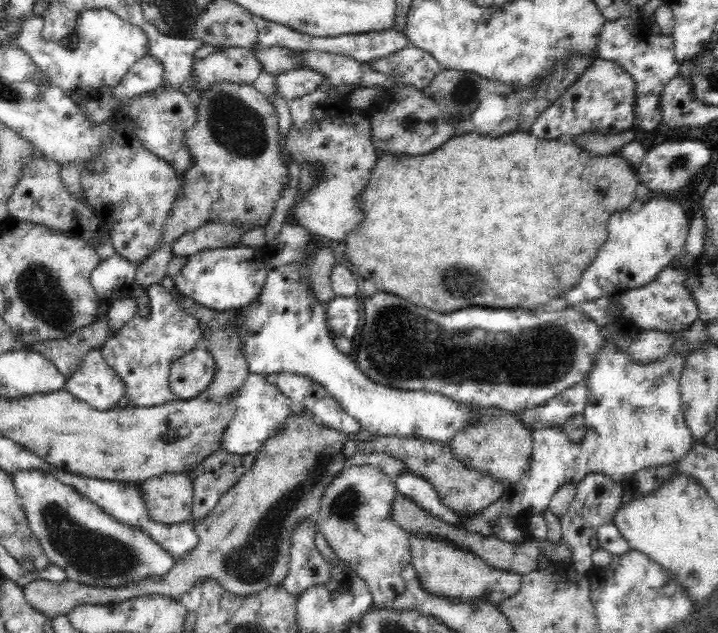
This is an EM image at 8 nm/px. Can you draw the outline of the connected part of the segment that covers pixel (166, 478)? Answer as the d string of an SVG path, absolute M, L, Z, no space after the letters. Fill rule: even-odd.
M161 474L147 478L138 487L150 520L162 524L197 523L192 519L194 487L189 475Z

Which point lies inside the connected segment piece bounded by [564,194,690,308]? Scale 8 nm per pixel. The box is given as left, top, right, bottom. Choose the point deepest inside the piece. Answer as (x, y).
(641, 242)

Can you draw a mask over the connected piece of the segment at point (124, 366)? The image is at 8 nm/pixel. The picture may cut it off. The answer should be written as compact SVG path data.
M161 283L150 285L146 291L150 314L141 316L136 312L134 318L126 322L101 348L105 363L122 379L126 389L123 405L116 406L116 410L124 410L124 405L148 407L176 401L169 385L171 362L190 352L201 340L198 321L180 308Z

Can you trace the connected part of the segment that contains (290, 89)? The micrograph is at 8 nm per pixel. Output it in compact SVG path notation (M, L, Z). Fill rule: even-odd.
M294 69L276 74L274 84L276 92L287 102L314 92L324 82L324 75L312 69Z

